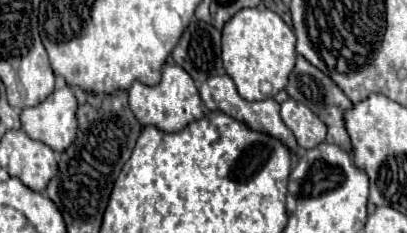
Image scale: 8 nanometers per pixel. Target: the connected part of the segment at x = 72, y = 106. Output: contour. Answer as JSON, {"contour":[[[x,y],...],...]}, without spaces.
{"contour":[[[69,85],[55,89],[37,107],[21,111],[23,131],[37,141],[47,143],[55,151],[63,151],[71,145],[77,133],[77,99]]]}

